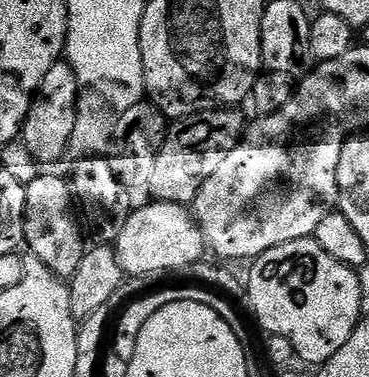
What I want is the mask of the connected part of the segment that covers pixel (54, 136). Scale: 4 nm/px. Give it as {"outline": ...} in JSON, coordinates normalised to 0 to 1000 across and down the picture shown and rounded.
{"outline":[[[165,156],[144,178],[133,178],[133,199],[122,199],[95,265],[84,271],[84,292],[68,316],[57,355],[60,393],[81,406],[84,419],[108,440],[125,443],[165,424],[171,414],[184,414],[198,337],[209,326],[217,244],[209,199],[179,159]]]}

